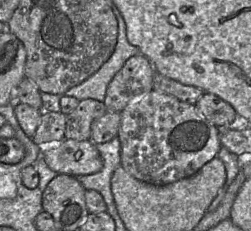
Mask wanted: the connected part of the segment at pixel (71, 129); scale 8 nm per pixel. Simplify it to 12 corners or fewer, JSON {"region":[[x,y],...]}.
{"region":[[80,100],[66,115],[65,138],[90,140],[103,102]]}

